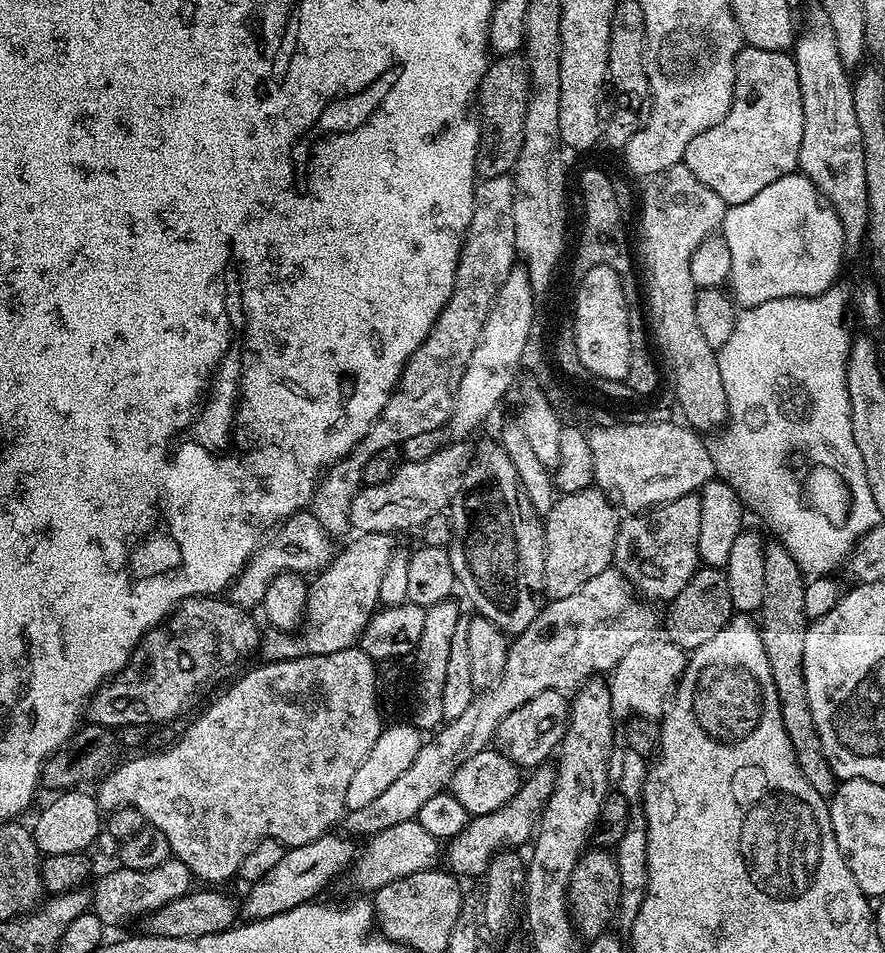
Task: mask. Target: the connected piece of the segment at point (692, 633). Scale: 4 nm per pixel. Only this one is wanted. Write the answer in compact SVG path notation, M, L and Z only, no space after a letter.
M701 566L686 582L682 594L667 601L668 613L662 616L662 628L665 628L667 639L678 645L686 654L690 654L698 646L703 646L726 626L734 615L732 599L730 598L730 582L724 568L709 568Z

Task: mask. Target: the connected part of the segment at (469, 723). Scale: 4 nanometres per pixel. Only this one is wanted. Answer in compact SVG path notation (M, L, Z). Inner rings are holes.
M615 566L606 568L594 578L590 578L588 582L575 590L574 594L557 600L549 599L541 607L538 618L534 618L534 622L530 622L530 626L526 626L526 630L519 632L509 643L506 666L502 670L500 681L491 688L473 695L470 706L466 706L466 710L462 710L458 718L447 721L439 731L429 735L421 743L418 758L414 758L410 770L405 770L393 784L386 790L382 790L382 794L378 794L374 802L353 808L345 815L342 824L343 827L348 827L347 835L352 838L357 838L356 836L371 838L390 826L398 826L398 822L415 820L418 810L422 810L422 806L429 798L434 798L434 794L445 791L451 785L454 770L458 770L462 762L466 762L468 758L474 758L474 754L478 754L495 741L498 726L502 718L506 718L506 714L514 714L518 706L526 706L530 698L546 690L572 694L589 680L601 674L611 673L612 668L618 666L622 654L630 650L630 646L638 646L638 642L649 639L655 633L652 631L658 628L658 616L652 613L652 608L651 603L641 602L638 599L628 579Z

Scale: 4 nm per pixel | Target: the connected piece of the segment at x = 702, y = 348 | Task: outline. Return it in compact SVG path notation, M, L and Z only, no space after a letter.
M683 162L662 170L657 176L651 177L645 184L648 185L645 186L644 197L640 200L640 246L638 246L638 256L648 256L648 269L645 272L652 272L652 300L656 300L656 316L660 316L660 320L664 320L664 324L656 324L656 330L650 336L654 344L664 344L664 353L659 356L668 356L666 372L667 375L672 375L672 392L676 395L676 404L680 407L681 414L684 415L682 417L683 423L701 434L708 434L711 428L717 427L716 429L719 429L727 421L728 403L726 402L726 390L722 386L722 374L718 370L717 349L712 348L710 342L706 342L706 338L701 333L694 315L694 298L698 289L696 283L690 278L690 254L694 254L694 250L698 250L700 243L708 236L713 235L723 225L726 205L722 198L718 198L718 194L714 194L714 190L710 190L710 186L702 186L702 182L698 182L698 178L694 178L694 174L690 174L690 170Z

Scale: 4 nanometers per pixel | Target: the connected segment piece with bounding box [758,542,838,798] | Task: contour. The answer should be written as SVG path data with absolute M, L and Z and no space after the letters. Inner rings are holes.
M779 542L765 543L762 575L762 606L758 613L758 627L762 646L766 646L766 658L770 658L770 674L774 674L774 686L778 690L782 722L786 726L790 746L794 750L796 761L806 782L810 782L810 786L814 786L814 790L818 790L820 796L830 798L836 793L838 781L822 750L820 735L814 726L814 714L810 714L810 702L806 702L806 686L802 670L802 654L806 650L806 634L810 623L805 612L806 577L801 572L798 562L790 558L786 546L782 546Z

